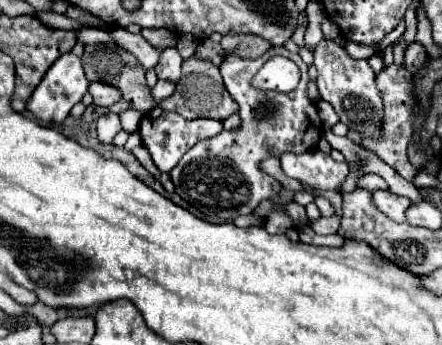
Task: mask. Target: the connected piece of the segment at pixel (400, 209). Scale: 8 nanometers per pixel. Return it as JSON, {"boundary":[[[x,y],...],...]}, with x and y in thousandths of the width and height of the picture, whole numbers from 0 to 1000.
{"boundary":[[[862,548],[844,554],[839,565],[844,565],[848,600],[862,617],[871,617],[880,635],[889,635],[898,646],[916,641],[916,606],[930,594],[930,583],[921,571],[903,571],[903,565],[894,565],[894,559],[876,554],[876,548],[871,554],[862,554]]]}

